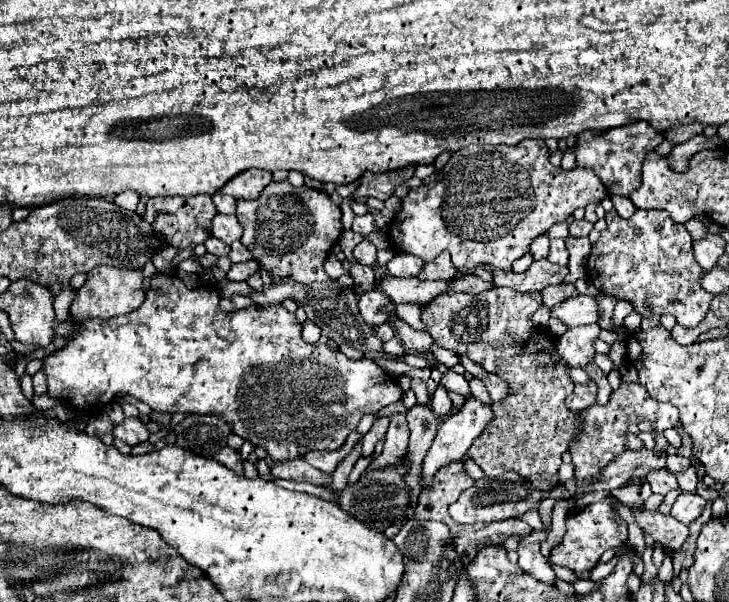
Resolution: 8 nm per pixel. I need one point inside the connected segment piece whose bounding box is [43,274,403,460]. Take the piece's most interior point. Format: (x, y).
(178, 352)

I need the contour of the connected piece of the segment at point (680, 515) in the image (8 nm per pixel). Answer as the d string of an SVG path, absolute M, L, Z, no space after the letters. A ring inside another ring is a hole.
M681 492L671 508L671 516L683 524L691 524L693 520L697 520L701 516L703 508L705 508L705 498L701 498L699 494Z

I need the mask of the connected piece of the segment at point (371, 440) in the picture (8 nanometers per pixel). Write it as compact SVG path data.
M379 416L379 418L373 422L371 430L369 430L369 432L365 434L365 438L363 438L363 450L361 450L360 457L367 457L369 454L373 454L375 444L385 438L387 424L389 424L389 418L387 418L387 416Z

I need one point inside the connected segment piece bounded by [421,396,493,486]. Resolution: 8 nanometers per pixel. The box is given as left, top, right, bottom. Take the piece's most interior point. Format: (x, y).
(453, 439)

